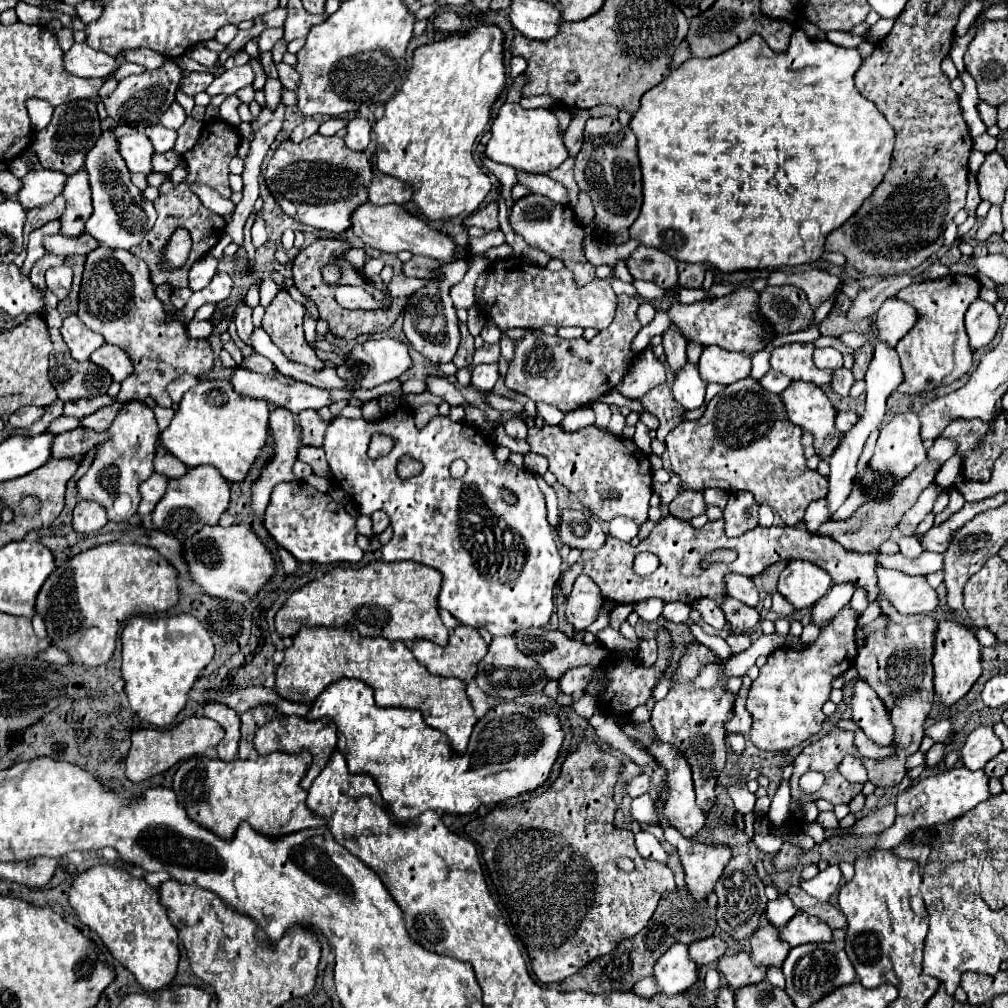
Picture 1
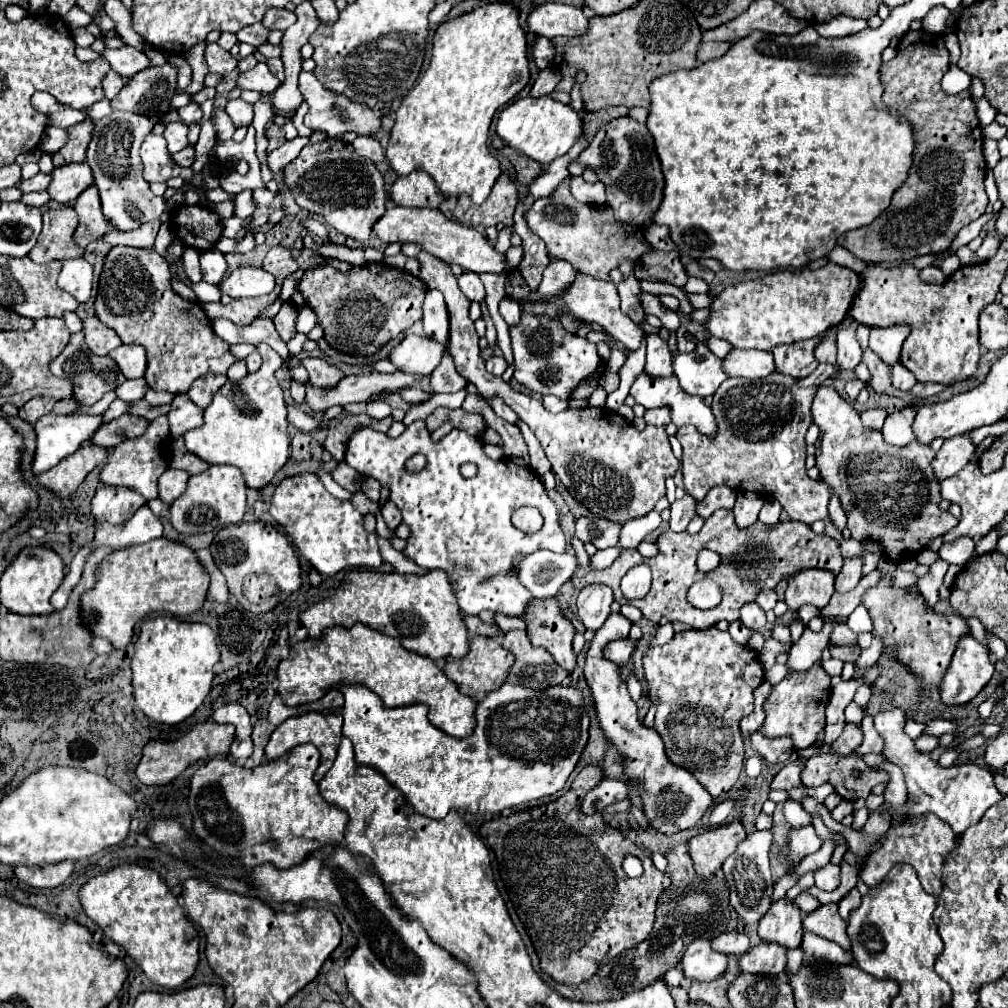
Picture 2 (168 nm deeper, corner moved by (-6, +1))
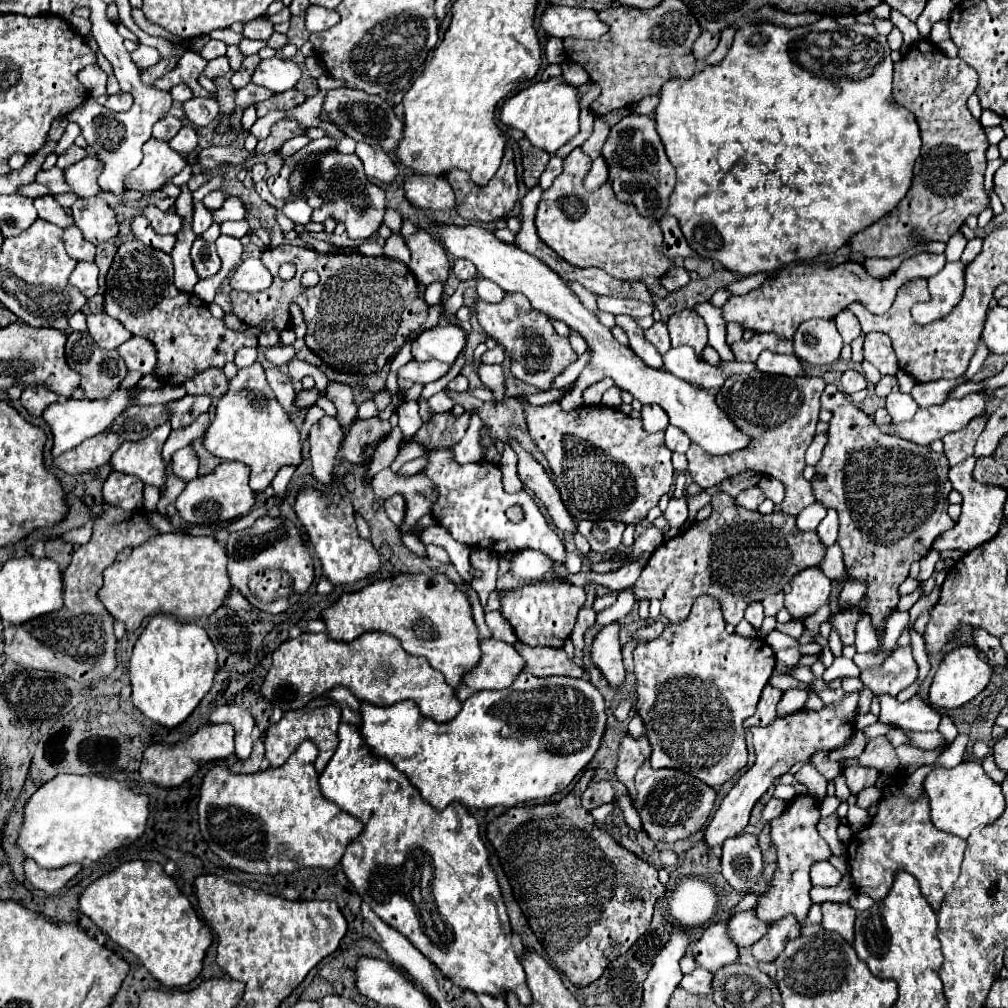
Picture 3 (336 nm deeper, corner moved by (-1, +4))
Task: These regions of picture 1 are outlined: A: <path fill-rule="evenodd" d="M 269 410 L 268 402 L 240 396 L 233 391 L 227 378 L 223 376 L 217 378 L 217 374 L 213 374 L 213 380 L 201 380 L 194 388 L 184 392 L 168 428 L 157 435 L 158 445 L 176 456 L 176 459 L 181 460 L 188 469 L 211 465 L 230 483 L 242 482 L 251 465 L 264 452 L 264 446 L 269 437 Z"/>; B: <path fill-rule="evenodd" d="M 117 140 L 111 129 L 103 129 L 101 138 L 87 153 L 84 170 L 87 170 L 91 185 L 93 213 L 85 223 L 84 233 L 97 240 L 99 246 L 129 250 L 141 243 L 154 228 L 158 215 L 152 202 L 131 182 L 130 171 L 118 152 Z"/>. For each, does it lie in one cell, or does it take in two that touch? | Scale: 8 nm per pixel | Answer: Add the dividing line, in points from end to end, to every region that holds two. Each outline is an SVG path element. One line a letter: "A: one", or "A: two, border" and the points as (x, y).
A: one
B: one

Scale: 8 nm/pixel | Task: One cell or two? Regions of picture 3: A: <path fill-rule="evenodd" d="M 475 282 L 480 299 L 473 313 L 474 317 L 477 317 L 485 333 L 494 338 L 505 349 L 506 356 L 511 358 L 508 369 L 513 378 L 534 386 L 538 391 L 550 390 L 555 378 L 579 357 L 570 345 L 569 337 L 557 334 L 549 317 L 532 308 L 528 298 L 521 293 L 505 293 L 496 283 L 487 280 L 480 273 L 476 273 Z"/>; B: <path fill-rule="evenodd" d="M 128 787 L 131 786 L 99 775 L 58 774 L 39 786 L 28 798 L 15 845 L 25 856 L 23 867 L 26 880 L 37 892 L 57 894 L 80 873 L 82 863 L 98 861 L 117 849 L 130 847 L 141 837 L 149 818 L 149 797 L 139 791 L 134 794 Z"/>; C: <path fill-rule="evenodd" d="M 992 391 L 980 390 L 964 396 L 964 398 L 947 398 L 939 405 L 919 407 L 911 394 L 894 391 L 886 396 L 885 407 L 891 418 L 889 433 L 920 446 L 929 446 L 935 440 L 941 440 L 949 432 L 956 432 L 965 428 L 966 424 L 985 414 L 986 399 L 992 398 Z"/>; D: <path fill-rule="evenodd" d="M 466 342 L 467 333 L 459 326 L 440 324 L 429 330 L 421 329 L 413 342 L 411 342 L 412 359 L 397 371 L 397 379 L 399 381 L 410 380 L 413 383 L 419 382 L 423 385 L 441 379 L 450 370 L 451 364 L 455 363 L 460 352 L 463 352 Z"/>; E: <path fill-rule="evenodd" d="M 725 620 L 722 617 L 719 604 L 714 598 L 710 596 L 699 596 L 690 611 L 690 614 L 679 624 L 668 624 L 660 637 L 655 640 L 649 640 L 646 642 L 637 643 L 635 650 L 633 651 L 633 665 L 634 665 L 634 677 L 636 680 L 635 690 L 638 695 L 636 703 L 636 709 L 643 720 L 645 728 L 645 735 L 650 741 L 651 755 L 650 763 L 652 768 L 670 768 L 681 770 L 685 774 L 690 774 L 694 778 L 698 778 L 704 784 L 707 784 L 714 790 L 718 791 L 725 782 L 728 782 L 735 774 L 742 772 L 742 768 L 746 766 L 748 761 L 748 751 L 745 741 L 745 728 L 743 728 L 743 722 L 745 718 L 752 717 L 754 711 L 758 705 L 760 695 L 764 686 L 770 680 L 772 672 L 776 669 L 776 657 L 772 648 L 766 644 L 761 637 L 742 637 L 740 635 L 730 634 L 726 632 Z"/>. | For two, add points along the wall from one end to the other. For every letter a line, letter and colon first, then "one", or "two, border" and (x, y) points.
A: two, border (506, 293), (497, 303), (490, 303), (480, 299)
B: two, border (25, 858), (29, 857), (41, 867), (47, 868), (72, 862), (81, 864)
C: two, border (918, 406), (909, 420), (892, 426)
D: two, border (411, 361), (423, 362), (434, 359), (450, 364)
E: one

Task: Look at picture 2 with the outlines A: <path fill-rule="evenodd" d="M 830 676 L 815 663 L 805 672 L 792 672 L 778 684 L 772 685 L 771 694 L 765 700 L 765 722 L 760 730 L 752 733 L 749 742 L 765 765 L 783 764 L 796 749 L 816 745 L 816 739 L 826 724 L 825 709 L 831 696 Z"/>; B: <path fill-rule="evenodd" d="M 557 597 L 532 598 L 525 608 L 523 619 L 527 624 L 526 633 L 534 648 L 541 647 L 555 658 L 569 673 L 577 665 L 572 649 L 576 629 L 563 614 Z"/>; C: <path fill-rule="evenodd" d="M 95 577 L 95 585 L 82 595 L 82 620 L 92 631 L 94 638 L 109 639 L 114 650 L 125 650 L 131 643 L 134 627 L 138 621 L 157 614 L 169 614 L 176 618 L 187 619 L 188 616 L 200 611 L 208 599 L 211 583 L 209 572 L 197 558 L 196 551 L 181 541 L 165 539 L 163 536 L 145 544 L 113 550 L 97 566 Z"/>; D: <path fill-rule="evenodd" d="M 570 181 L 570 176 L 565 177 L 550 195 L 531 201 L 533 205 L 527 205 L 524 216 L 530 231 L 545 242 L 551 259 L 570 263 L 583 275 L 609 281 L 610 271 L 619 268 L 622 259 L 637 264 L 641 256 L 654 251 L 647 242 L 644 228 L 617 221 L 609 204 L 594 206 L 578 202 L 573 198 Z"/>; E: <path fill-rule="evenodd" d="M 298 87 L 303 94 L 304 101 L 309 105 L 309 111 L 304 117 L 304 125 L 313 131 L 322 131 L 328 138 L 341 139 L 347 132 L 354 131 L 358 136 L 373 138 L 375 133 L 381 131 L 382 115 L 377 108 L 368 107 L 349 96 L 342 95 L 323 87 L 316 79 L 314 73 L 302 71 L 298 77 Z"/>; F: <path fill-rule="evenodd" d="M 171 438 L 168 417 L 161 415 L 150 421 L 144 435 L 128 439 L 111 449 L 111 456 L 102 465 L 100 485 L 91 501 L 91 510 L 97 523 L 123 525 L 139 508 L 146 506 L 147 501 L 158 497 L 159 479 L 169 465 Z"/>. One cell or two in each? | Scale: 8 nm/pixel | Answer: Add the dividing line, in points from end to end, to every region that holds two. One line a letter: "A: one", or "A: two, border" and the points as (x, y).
A: two, border (760, 729), (769, 736), (789, 736), (796, 748)
B: one
C: one
D: one
E: one
F: two, border (100, 484), (132, 488), (146, 501)

